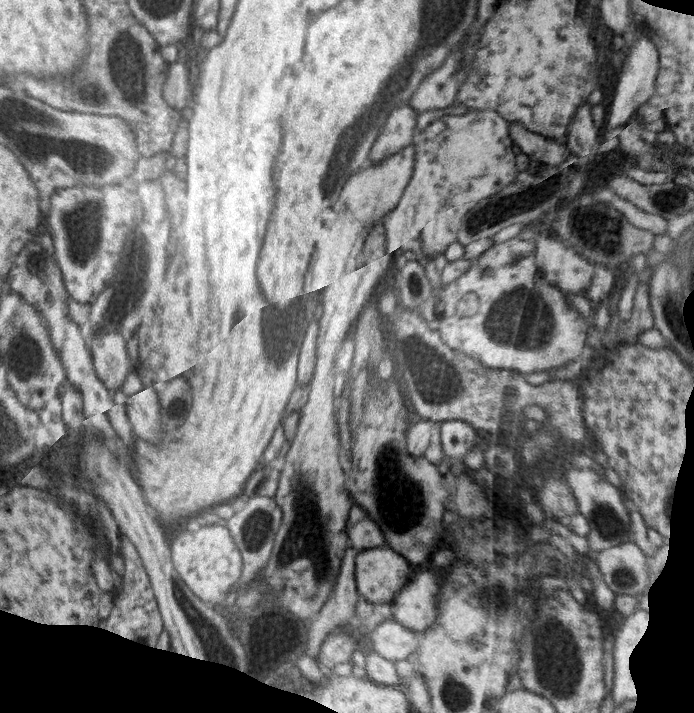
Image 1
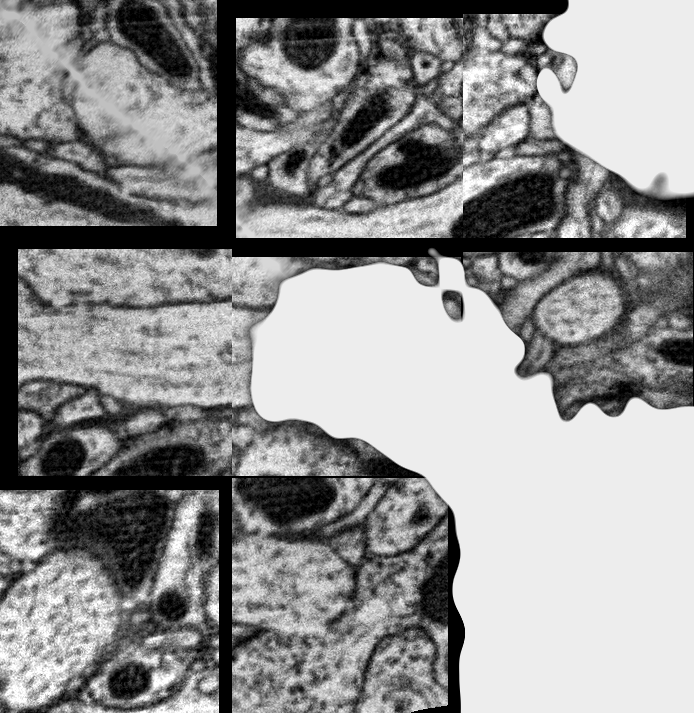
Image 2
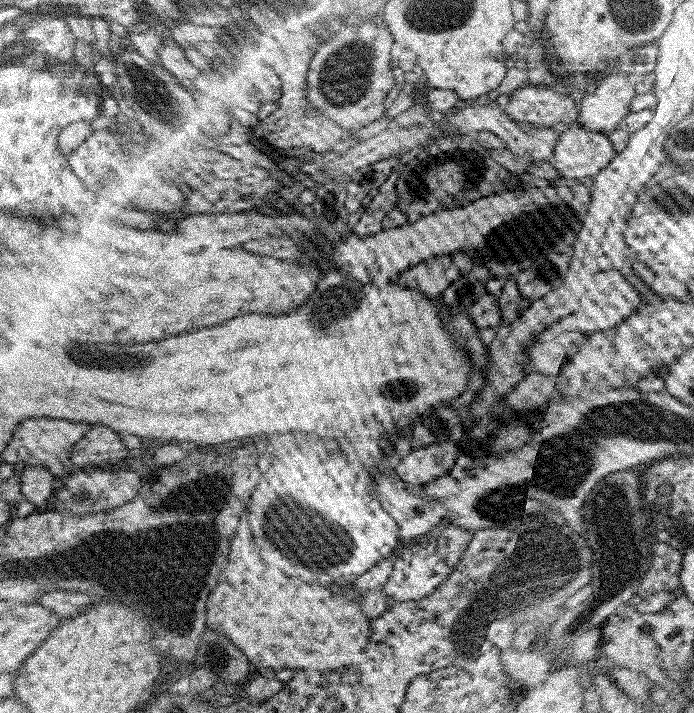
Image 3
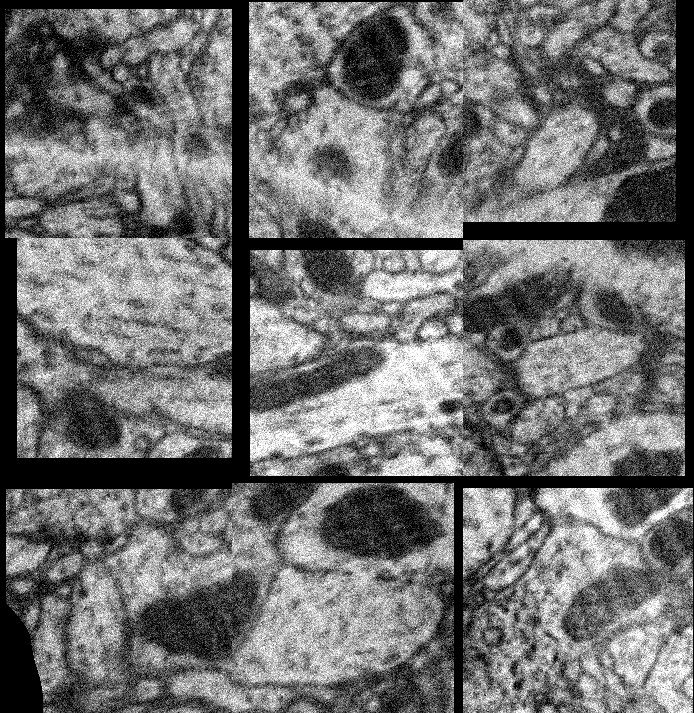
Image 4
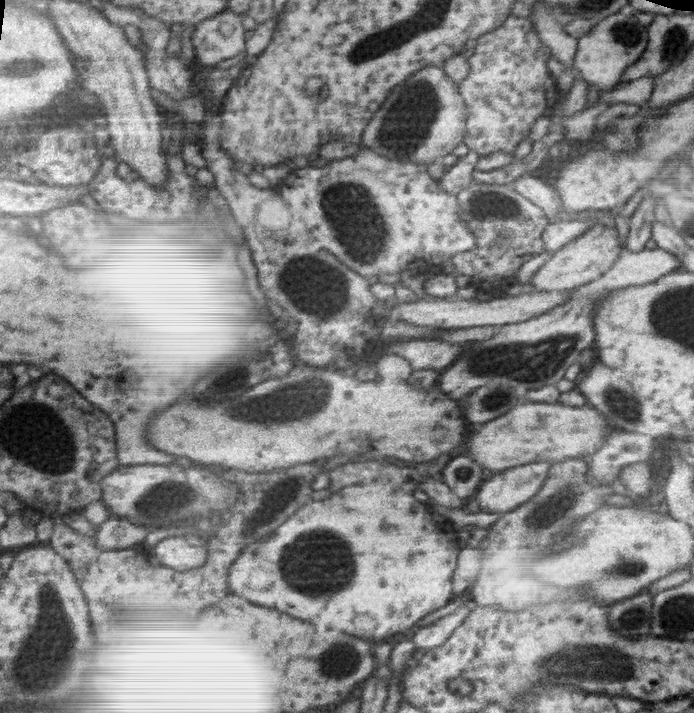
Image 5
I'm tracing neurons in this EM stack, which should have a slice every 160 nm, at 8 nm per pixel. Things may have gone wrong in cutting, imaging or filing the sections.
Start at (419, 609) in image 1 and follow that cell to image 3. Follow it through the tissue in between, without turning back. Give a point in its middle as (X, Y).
(601, 112)

